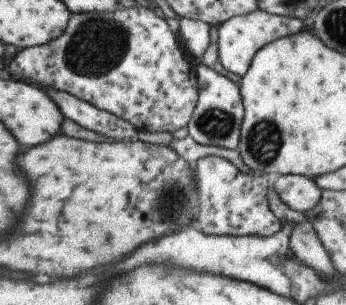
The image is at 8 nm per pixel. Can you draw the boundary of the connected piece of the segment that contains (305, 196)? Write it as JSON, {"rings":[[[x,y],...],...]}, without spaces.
{"rings":[[[297,175],[272,176],[269,185],[285,206],[303,214],[315,206],[321,196],[321,189],[315,186],[314,180]]]}

